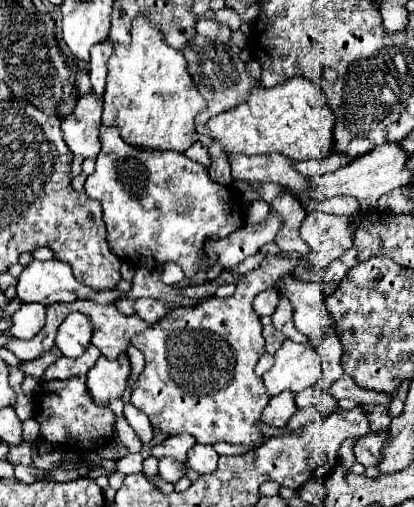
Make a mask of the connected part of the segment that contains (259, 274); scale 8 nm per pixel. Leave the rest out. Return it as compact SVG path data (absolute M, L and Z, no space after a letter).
M280 254L268 256L266 262L248 272L240 282L238 290L230 298L206 298L192 308L174 308L160 322L146 328L144 332L132 336L132 344L146 356L146 366L138 376L136 388L132 392L132 404L142 410L154 428L172 436L180 432L192 434L202 444L230 442L230 444L246 444L250 448L264 444L264 434L260 430L262 412L268 404L268 394L262 384L262 378L254 374L254 366L264 352L264 336L258 314L252 308L252 300L258 292L274 288L282 274L292 272L294 260L282 258Z

